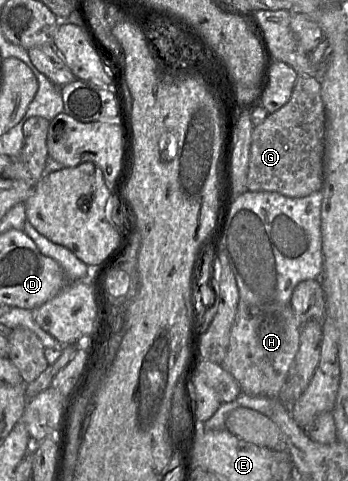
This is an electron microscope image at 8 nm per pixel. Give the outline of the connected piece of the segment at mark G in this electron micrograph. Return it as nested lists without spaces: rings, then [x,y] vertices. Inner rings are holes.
[[[298,76],[290,100],[253,129],[248,190],[277,192],[291,198],[306,197],[322,190],[325,121],[320,80]]]

